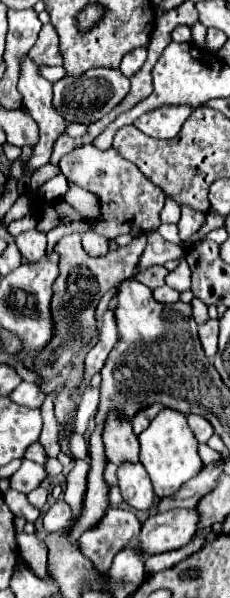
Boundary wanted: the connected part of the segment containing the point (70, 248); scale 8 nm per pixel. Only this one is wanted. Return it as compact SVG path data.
M80 234L64 236L56 244L56 252L60 254L60 274L54 282L54 296L52 296L52 304L50 304L52 318L56 322L54 338L46 346L44 354L40 354L34 362L30 362L26 366L46 378L46 384L42 386L42 392L46 392L46 394L50 394L58 384L66 382L64 390L54 400L56 418L60 422L64 422L68 418L68 414L74 410L74 404L70 400L70 392L82 380L86 352L98 342L98 328L96 328L96 320L94 320L96 304L112 286L116 286L116 282L132 276L144 248L146 248L144 234L134 236L134 240L128 246L112 250L102 258L92 258L84 252L84 248L80 244Z

